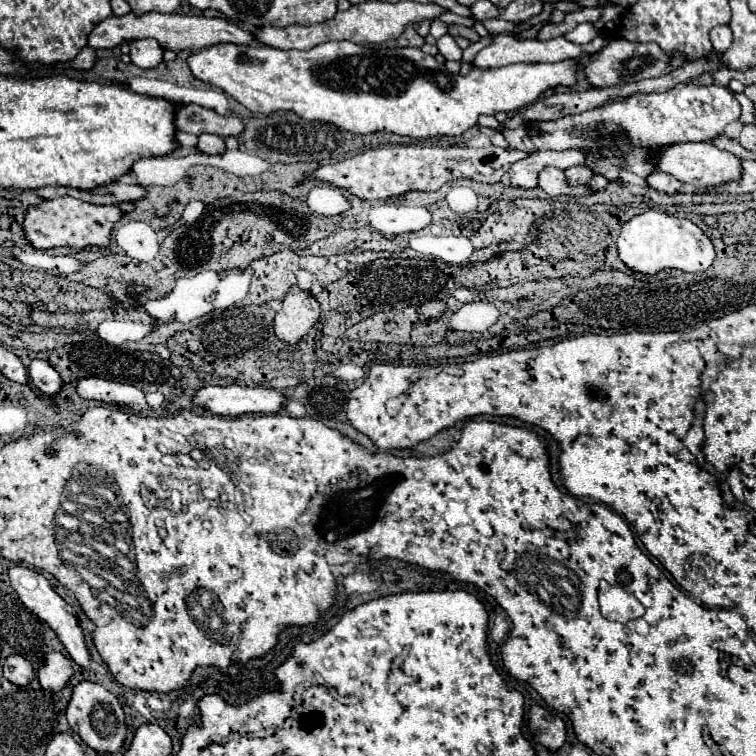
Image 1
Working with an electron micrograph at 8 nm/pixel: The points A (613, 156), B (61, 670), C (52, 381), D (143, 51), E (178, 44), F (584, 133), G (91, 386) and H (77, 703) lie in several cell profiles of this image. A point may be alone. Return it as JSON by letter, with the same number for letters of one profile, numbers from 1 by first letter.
{"A":1,"B":2,"C":3,"D":4,"E":5,"F":1,"G":6,"H":7}

